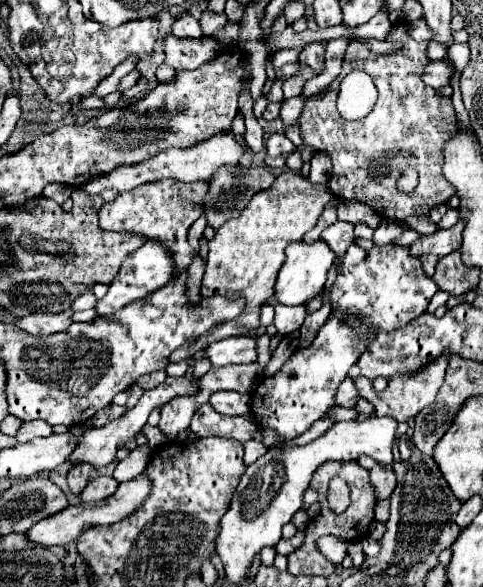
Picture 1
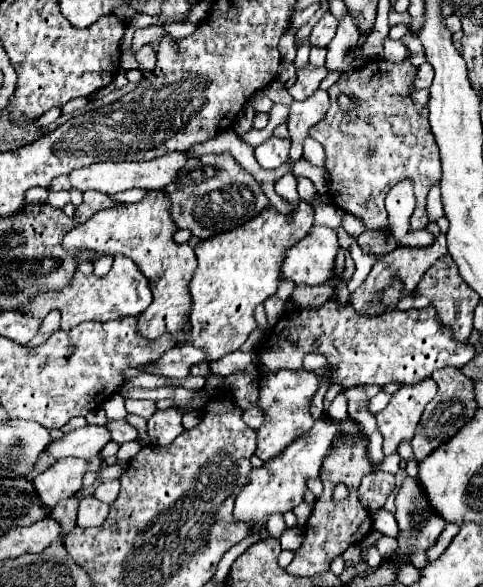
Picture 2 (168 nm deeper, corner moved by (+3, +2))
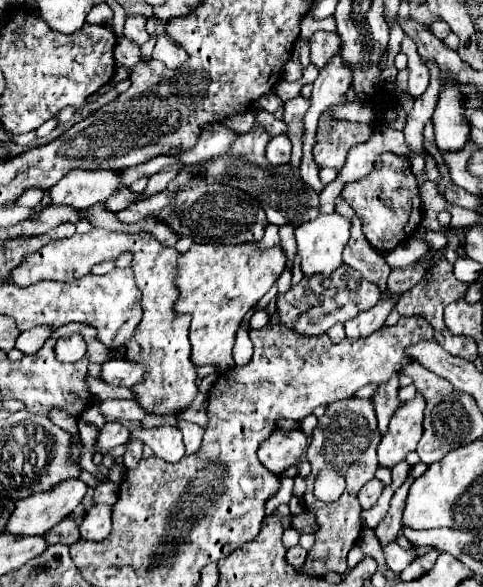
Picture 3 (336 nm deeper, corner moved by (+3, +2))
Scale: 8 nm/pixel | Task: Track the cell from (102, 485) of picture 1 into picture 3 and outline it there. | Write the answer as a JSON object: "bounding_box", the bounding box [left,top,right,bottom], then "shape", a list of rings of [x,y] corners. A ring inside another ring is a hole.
{"bounding_box":[81,505,111,541],"shape":[[[93,505],[81,523],[81,537],[91,541],[101,541],[111,533],[111,507],[109,505]]]}

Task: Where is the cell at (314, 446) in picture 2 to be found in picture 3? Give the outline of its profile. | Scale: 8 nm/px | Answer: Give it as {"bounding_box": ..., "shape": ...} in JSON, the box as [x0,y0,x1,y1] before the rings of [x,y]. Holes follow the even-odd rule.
{"bounding_box":[233,307,255,365],"shape":[[[255,307],[245,315],[243,325],[241,325],[239,333],[237,333],[237,343],[235,343],[235,349],[233,349],[235,365],[245,365],[245,363],[249,363],[249,357],[251,357],[251,353],[253,353],[253,343],[251,343],[249,333],[247,333],[247,323],[249,323],[254,312]]]}

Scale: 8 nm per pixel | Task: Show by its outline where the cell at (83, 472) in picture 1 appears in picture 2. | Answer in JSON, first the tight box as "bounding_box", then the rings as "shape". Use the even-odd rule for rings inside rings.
{"bounding_box":[51,497,79,535],"shape":[[[71,497],[69,501],[61,501],[61,505],[57,505],[57,509],[53,509],[51,519],[55,519],[61,525],[61,535],[67,535],[75,527],[77,505],[79,505],[79,499]]]}

